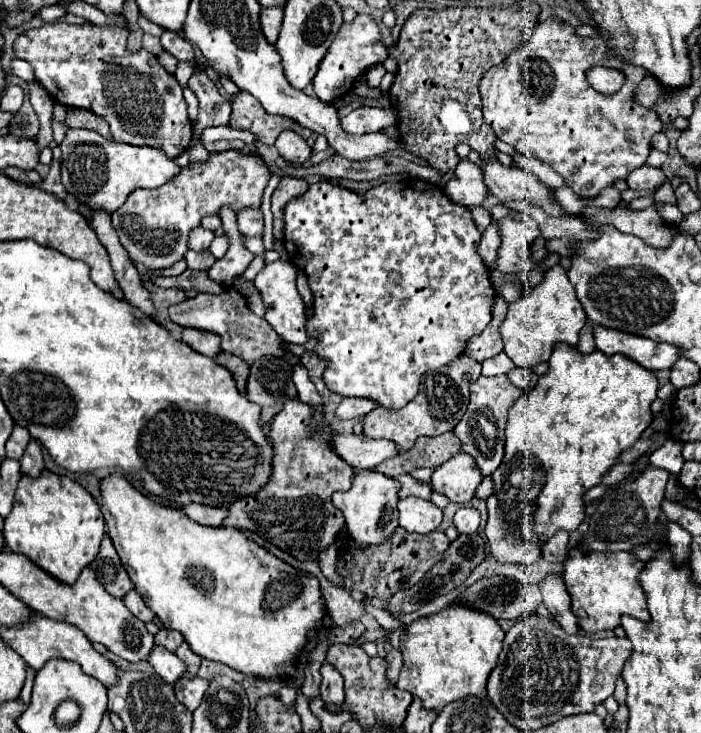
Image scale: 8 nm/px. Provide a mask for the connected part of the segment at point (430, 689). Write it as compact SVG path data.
M453 603L437 613L419 617L399 637L403 669L397 687L419 697L425 709L437 711L459 697L485 697L487 677L497 665L503 637L505 631L495 617L463 603Z

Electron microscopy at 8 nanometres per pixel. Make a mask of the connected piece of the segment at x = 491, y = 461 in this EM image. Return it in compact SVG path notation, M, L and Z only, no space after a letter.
M495 375L495 377L479 377L471 385L471 399L469 407L463 415L463 419L455 425L453 433L463 441L463 451L469 453L483 475L491 475L501 459L503 459L503 449L505 449L505 425L507 425L507 411L515 401L523 395L523 389L517 389L515 385L509 383L507 375Z

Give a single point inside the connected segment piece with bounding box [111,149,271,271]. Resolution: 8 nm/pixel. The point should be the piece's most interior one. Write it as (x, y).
(153, 224)

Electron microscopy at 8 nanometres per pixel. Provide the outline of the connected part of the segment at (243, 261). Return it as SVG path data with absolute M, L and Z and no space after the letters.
M223 209L223 213L219 217L223 219L223 231L229 239L229 249L227 249L225 257L215 261L215 265L207 273L213 281L217 281L221 285L231 285L233 277L241 275L247 269L247 265L253 261L255 255L243 243L243 235L237 229L235 213L231 213L231 209Z

